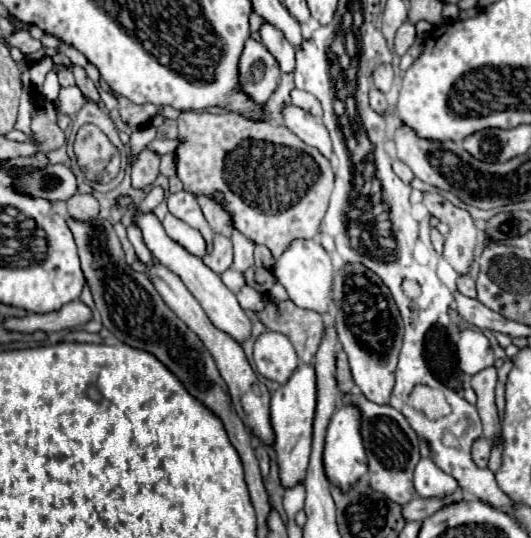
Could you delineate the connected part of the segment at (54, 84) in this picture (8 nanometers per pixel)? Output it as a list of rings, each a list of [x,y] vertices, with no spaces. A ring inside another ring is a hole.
[[[51,70],[49,74],[47,74],[47,80],[45,80],[45,84],[43,84],[43,88],[41,88],[41,92],[43,92],[43,96],[45,96],[45,100],[49,100],[49,102],[53,102],[55,98],[57,98],[57,94],[59,94],[59,82],[57,82],[57,74]]]

